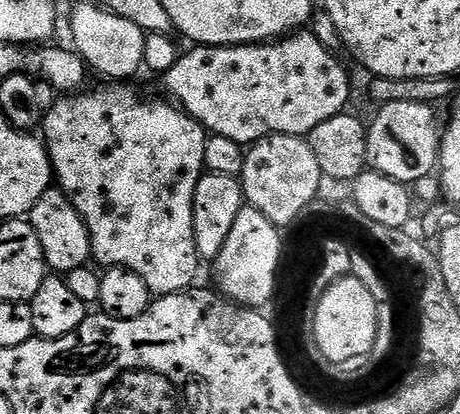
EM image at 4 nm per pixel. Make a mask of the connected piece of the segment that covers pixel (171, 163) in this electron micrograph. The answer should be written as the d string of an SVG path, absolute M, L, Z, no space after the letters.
M103 85L96 91L82 90L80 93L67 93L59 97L52 108L45 112L41 124L41 138L47 144L47 152L51 158L51 170L54 182L60 191L63 191L69 201L81 213L85 225L89 229L91 238L91 257L96 264L103 263L104 268L124 267L133 273L137 273L149 285L152 296L178 295L192 286L195 274L199 271L201 260L197 253L197 241L193 233L193 193L197 193L199 178L205 173L203 162L205 161L205 145L209 138L208 132L203 130L198 121L192 115L187 114L182 107L174 102L163 99L146 99L138 95L131 85Z

